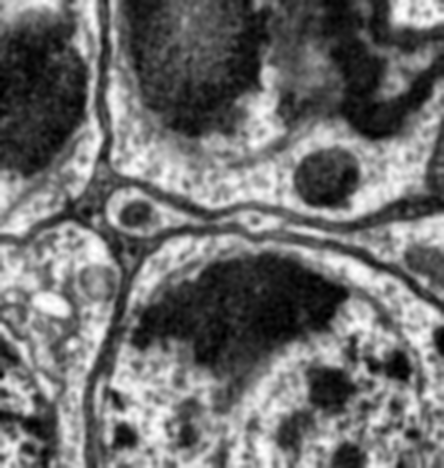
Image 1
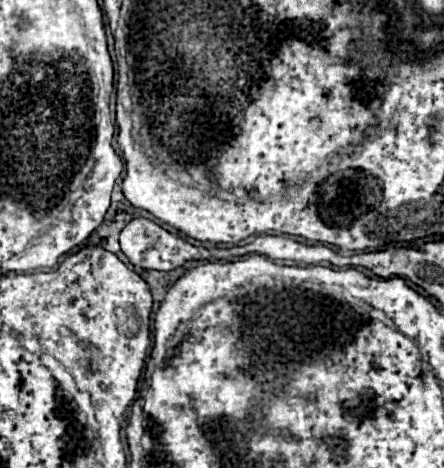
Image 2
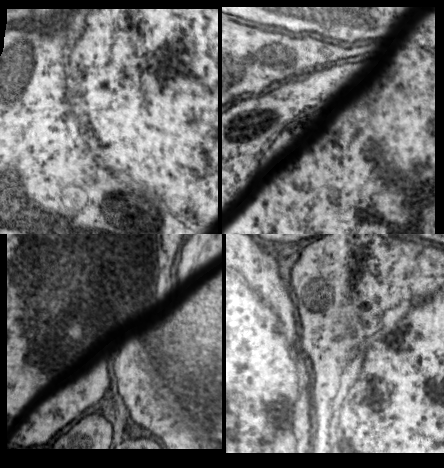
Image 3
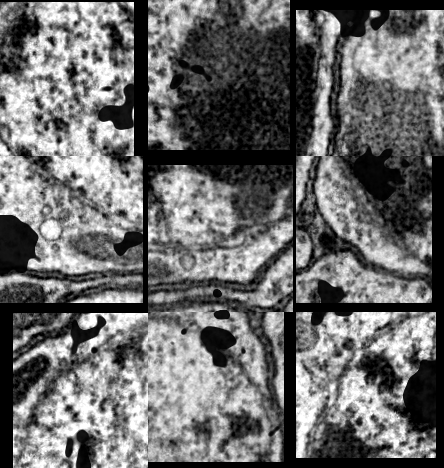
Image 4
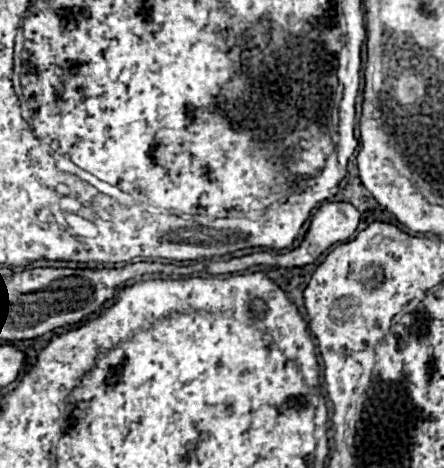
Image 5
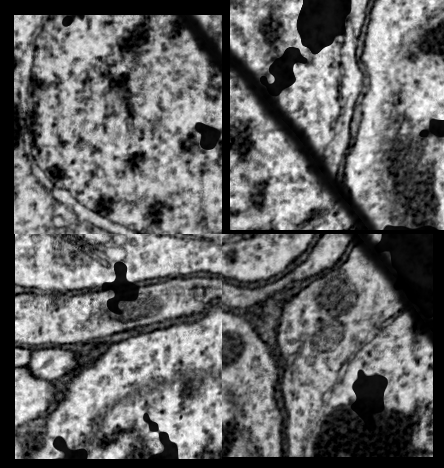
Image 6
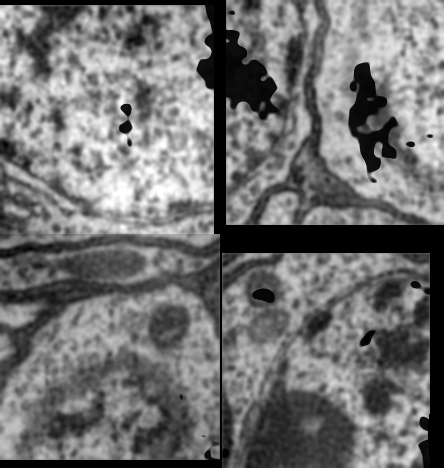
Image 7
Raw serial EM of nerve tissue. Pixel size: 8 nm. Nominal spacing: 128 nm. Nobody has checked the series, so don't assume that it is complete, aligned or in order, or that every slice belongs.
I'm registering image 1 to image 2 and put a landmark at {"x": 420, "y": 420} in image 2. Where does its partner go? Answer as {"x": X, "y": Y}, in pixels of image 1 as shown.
{"x": 392, "y": 406}

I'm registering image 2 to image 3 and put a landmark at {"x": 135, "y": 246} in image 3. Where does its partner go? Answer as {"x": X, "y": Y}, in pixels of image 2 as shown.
{"x": 144, "y": 15}

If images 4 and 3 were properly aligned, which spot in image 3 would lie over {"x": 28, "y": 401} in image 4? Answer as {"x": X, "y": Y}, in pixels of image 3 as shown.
{"x": 264, "y": 150}

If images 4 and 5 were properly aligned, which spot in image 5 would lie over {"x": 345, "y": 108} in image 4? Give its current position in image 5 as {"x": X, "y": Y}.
{"x": 367, "y": 61}

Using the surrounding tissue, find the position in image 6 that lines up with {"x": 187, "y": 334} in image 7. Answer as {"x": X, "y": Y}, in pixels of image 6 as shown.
{"x": 232, "y": 376}

